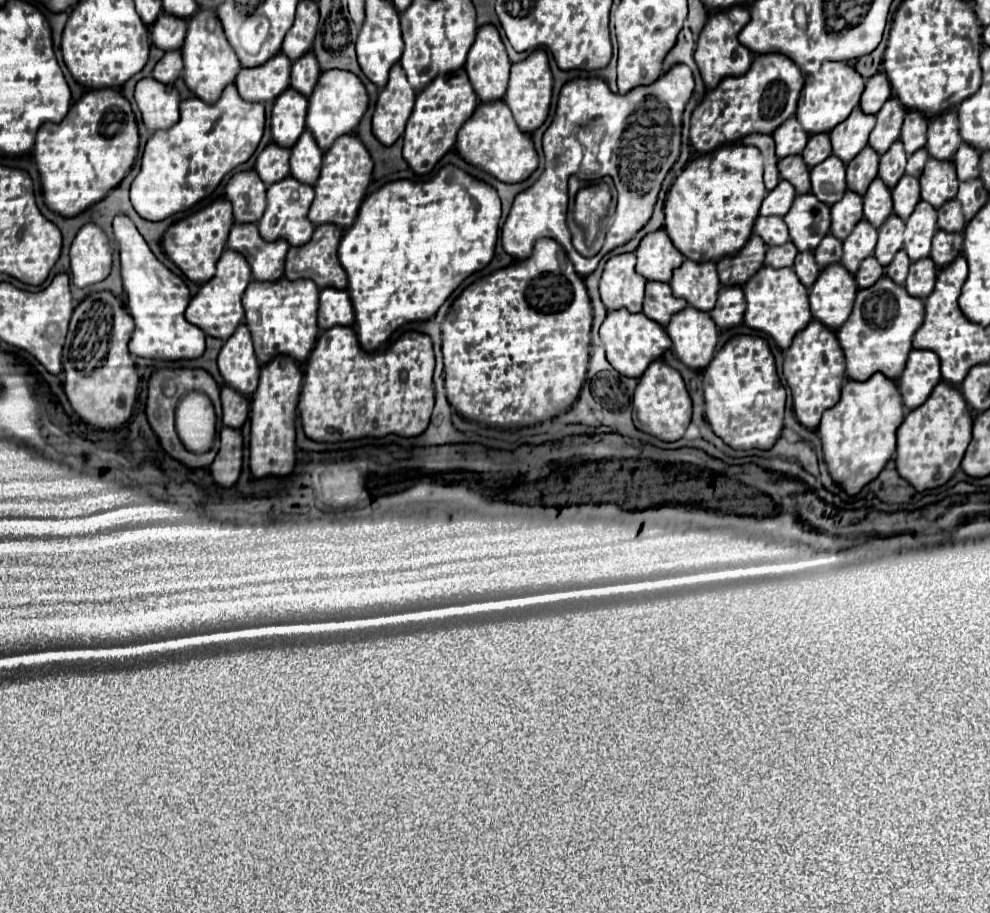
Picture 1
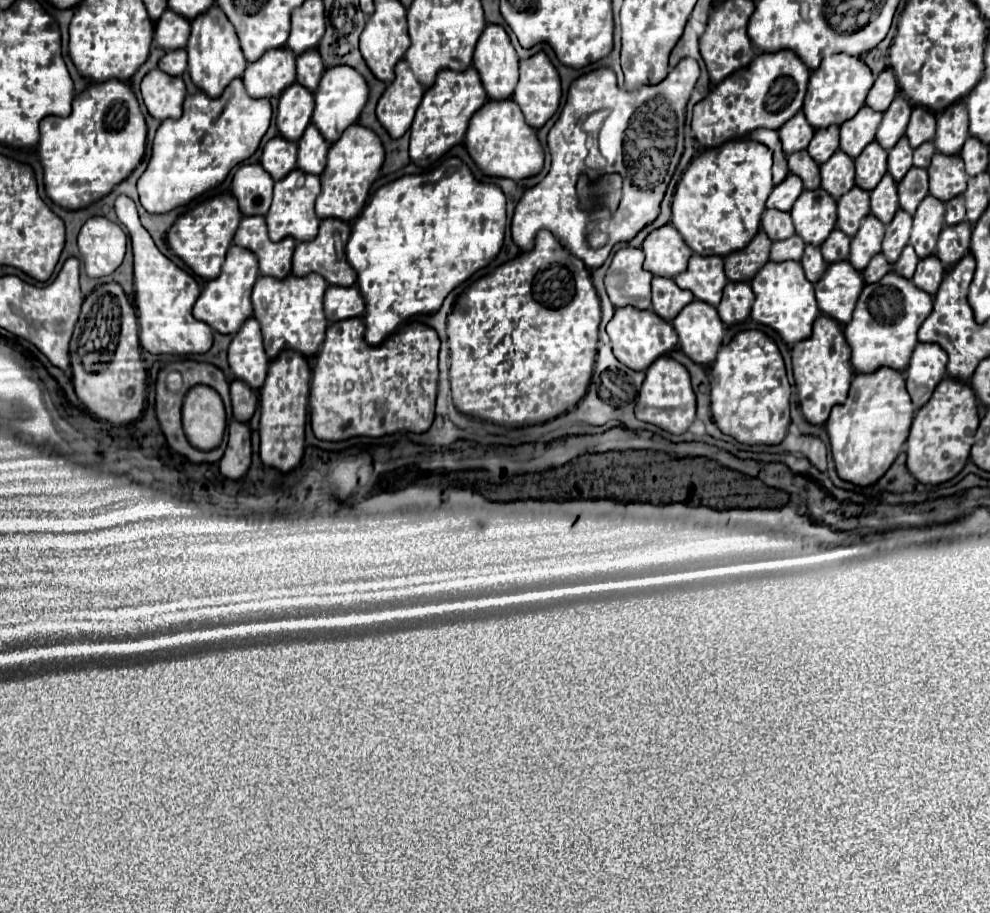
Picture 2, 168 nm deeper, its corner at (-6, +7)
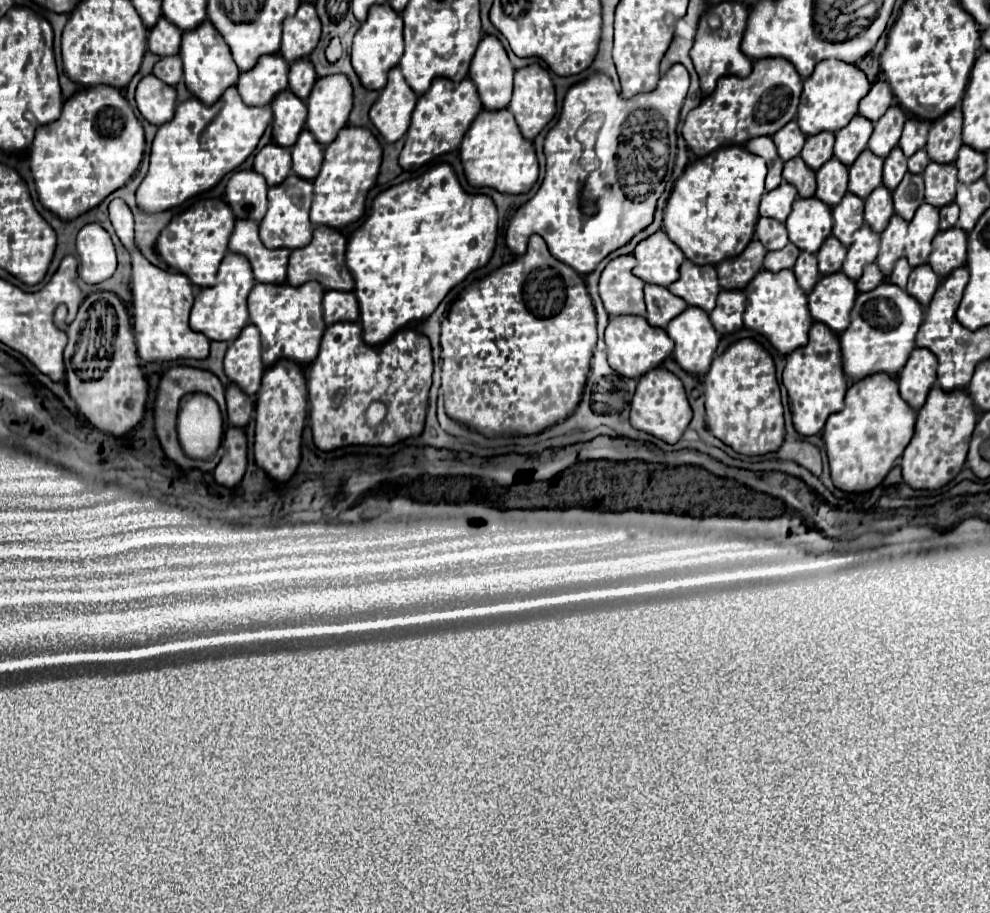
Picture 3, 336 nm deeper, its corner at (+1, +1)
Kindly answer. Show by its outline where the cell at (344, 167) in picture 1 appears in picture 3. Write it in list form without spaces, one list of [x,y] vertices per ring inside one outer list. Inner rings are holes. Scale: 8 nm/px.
[[[346,126],[336,136],[336,142],[324,150],[324,164],[314,180],[314,200],[310,210],[312,224],[330,228],[344,228],[362,218],[366,208],[366,194],[374,186],[382,162],[382,146],[368,128]]]

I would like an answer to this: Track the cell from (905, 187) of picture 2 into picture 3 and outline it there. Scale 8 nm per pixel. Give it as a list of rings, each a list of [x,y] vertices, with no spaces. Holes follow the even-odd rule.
[[[908,172],[894,190],[894,210],[898,216],[910,222],[920,204],[924,204],[924,180],[920,174]]]

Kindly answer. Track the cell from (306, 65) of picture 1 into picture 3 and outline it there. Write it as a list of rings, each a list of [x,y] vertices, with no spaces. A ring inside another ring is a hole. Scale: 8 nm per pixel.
[[[308,58],[292,62],[289,68],[288,82],[288,88],[300,100],[306,100],[310,90],[312,90],[312,86],[314,86],[314,82],[316,82],[316,70],[314,70],[312,62]]]

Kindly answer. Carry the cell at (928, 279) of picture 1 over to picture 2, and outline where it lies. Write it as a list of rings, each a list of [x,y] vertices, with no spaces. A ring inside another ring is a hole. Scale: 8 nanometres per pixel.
[[[927,256],[923,260],[919,260],[915,276],[913,276],[913,284],[921,290],[925,290],[927,294],[935,294],[941,280],[943,280],[945,268],[941,264],[941,260],[937,256]]]

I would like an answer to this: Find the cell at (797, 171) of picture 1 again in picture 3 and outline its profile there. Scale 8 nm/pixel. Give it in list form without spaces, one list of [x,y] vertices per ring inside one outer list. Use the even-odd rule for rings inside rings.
[[[796,156],[796,158],[792,158],[784,164],[782,176],[784,176],[786,182],[796,186],[800,198],[812,198],[814,196],[814,192],[816,192],[816,174],[814,174],[812,168],[808,168],[804,164],[804,160],[800,156]]]

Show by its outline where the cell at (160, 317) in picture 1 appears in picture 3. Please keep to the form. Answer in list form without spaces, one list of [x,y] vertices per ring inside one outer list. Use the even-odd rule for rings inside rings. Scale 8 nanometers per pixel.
[[[120,198],[110,202],[110,222],[132,256],[132,306],[134,306],[134,338],[138,356],[144,362],[176,360],[176,358],[206,358],[210,340],[188,326],[188,314],[194,304],[192,284],[184,274],[172,274],[152,266],[134,246],[134,218],[128,204]]]

